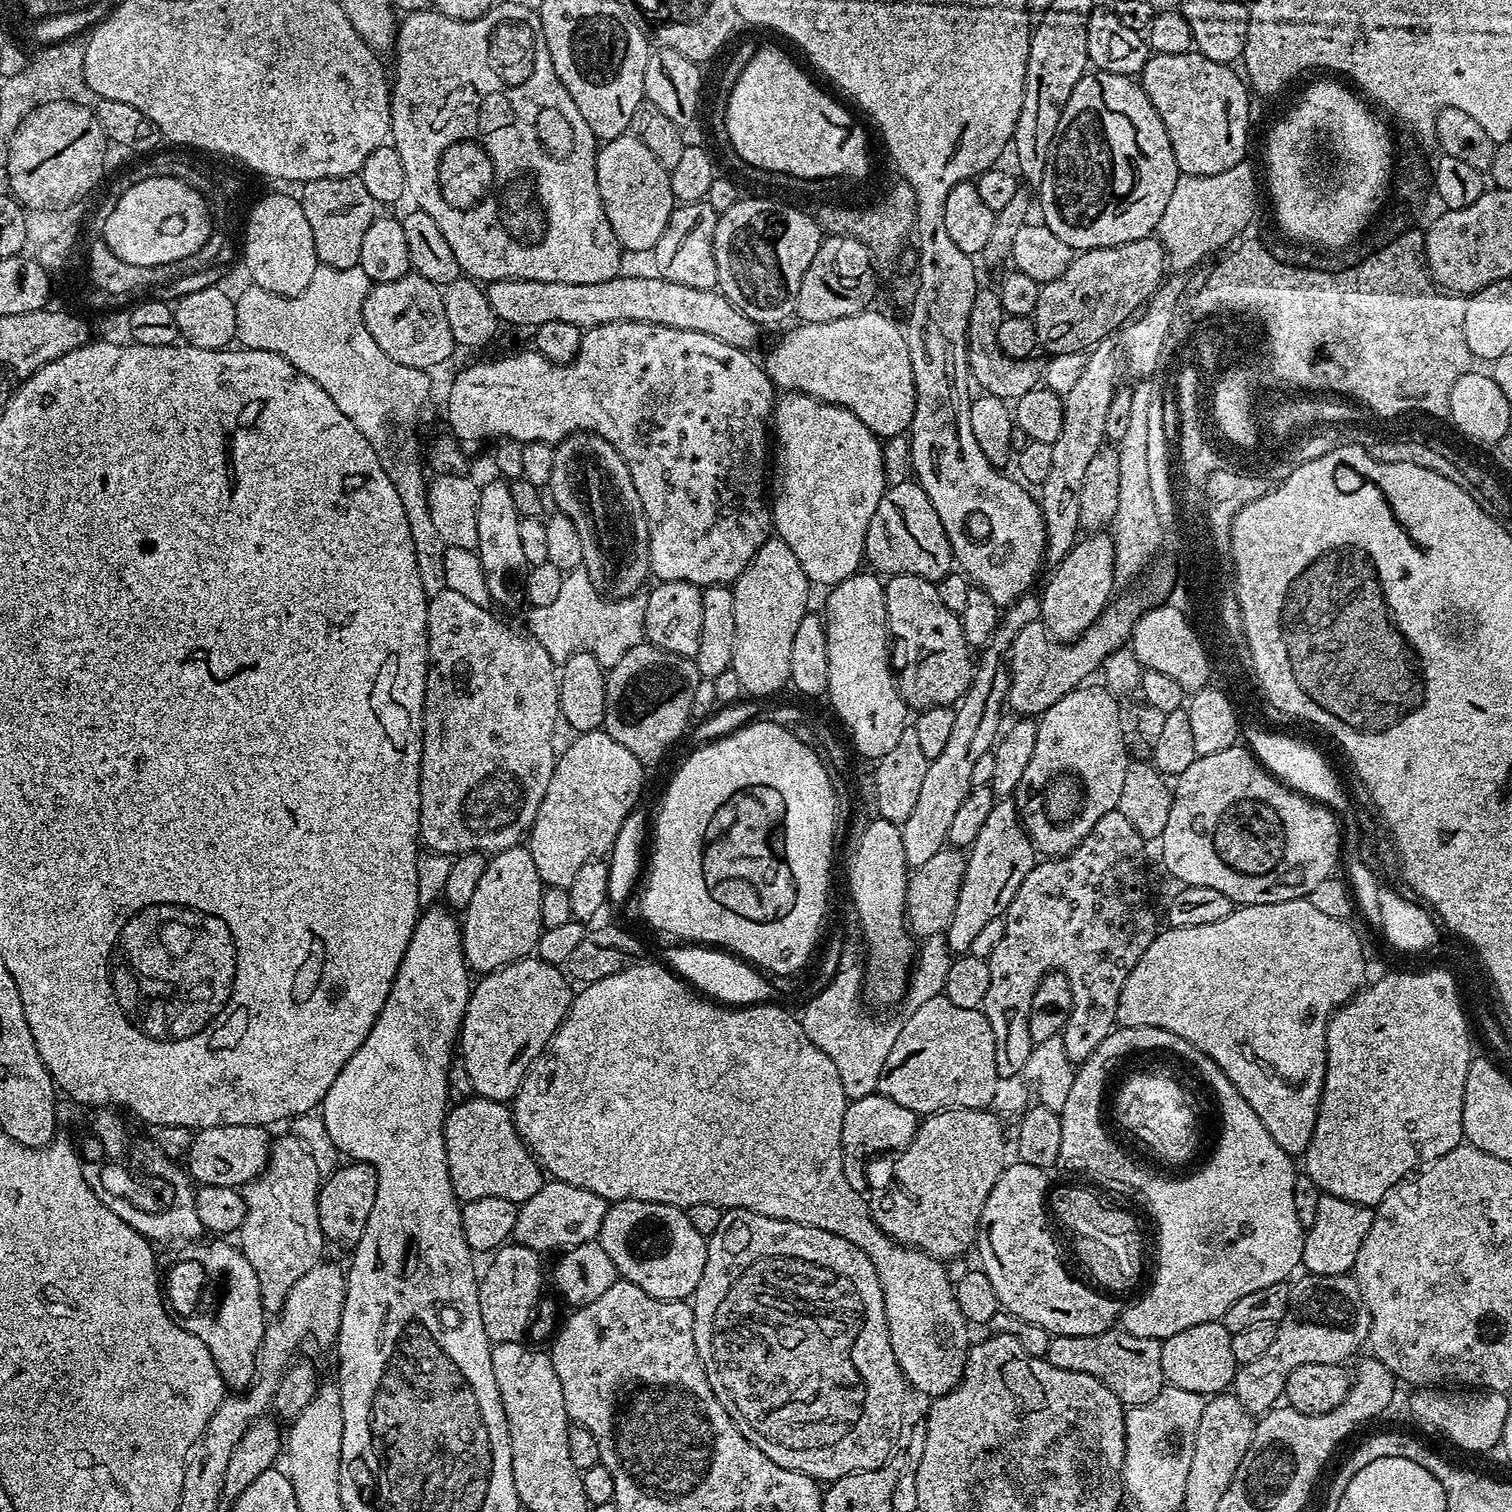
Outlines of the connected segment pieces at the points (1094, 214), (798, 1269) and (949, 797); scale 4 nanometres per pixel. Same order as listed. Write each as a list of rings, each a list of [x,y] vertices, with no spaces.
[[[1092,70],[1085,74],[1062,110],[1061,120],[1058,122],[1057,132],[1053,136],[1052,146],[1048,152],[1048,161],[1045,166],[1045,173],[1042,174],[1042,182],[1038,187],[1038,212],[1042,215],[1042,223],[1049,228],[1062,242],[1069,244],[1073,250],[1087,250],[1090,248],[1117,248],[1130,242],[1149,239],[1155,233],[1162,213],[1166,210],[1166,202],[1170,202],[1170,194],[1174,194],[1174,186],[1181,178],[1181,170],[1174,158],[1174,146],[1170,146],[1170,134],[1166,134],[1166,126],[1162,118],[1158,118],[1158,110],[1150,102],[1150,98],[1140,87],[1139,83],[1131,76],[1122,74],[1110,74]]]
[[[741,1208],[722,1211],[722,1222],[718,1222],[718,1230],[707,1237],[707,1242],[706,1266],[702,1266],[702,1278],[696,1293],[690,1298],[694,1314],[694,1342],[710,1382],[710,1390],[714,1390],[726,1414],[730,1414],[734,1426],[738,1426],[740,1433],[758,1446],[770,1462],[778,1462],[778,1466],[806,1474],[817,1482],[831,1482],[851,1472],[882,1466],[893,1455],[892,1443],[900,1436],[900,1391],[906,1388],[906,1381],[890,1346],[888,1327],[884,1321],[882,1286],[878,1282],[874,1262],[870,1262],[870,1258],[866,1258],[854,1242],[846,1242],[846,1238],[838,1234]]]
[[[1021,595],[1012,601],[1003,613],[1002,619],[996,627],[990,641],[983,649],[984,657],[979,657],[978,667],[972,673],[972,681],[964,699],[955,705],[954,731],[950,733],[946,747],[938,758],[928,761],[926,779],[922,781],[922,791],[918,793],[918,802],[906,818],[899,825],[902,838],[902,850],[909,869],[921,868],[929,858],[934,858],[940,849],[948,844],[950,822],[954,822],[954,813],[972,789],[970,773],[974,770],[974,762],[982,758],[982,754],[993,751],[994,745],[1001,735],[1000,715],[1006,712],[1008,702],[1008,687],[1012,681],[1010,671],[1010,653],[1018,630],[1030,622],[1034,622],[1040,615],[1040,601],[1034,595]]]

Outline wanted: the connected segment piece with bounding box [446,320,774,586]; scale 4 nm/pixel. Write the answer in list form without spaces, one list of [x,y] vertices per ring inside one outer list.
[[[623,320],[622,322],[614,322],[606,326],[598,326],[597,328],[589,328],[581,335],[580,349],[576,355],[576,359],[571,364],[552,364],[542,353],[529,350],[529,352],[516,352],[513,356],[500,356],[497,360],[488,360],[485,364],[472,364],[465,372],[460,372],[456,376],[456,381],[452,384],[452,389],[446,392],[446,398],[452,402],[452,416],[476,416],[476,412],[560,412],[560,420],[568,420],[568,428],[564,428],[570,438],[579,434],[591,434],[593,436],[601,436],[606,442],[610,442],[610,446],[614,446],[614,450],[618,450],[618,454],[626,462],[626,466],[630,470],[630,478],[634,482],[634,490],[638,490],[638,498],[642,502],[642,510],[648,519],[648,566],[651,575],[657,581],[662,580],[681,580],[682,582],[690,582],[697,586],[707,586],[709,584],[726,584],[731,585],[742,574],[742,570],[746,570],[748,563],[754,558],[754,554],[760,547],[770,539],[772,527],[772,513],[770,511],[769,501],[764,500],[764,459],[770,456],[770,417],[774,407],[774,385],[772,380],[763,367],[760,368],[751,360],[749,353],[743,348],[735,348],[726,342],[718,342],[718,338],[710,338],[710,334],[698,334],[694,330],[678,330],[670,326],[658,326],[657,324],[643,324],[642,322],[630,322]]]

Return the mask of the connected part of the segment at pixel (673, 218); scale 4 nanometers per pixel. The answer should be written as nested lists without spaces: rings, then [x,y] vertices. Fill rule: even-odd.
[[[707,199],[695,200],[689,204],[677,203],[672,209],[670,218],[666,222],[666,230],[662,230],[662,238],[658,238],[656,247],[654,249],[654,257],[656,256],[656,268],[654,268],[655,275],[666,282],[678,282],[678,286],[690,286],[693,290],[713,290],[717,287],[716,279],[718,278],[718,262],[714,262],[714,230],[716,229],[716,222],[718,213],[714,210],[714,206],[708,204]]]

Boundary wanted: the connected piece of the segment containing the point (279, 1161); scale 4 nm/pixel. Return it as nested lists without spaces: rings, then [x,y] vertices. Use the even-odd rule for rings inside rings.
[[[280,1136],[272,1140],[272,1153],[268,1156],[268,1166],[248,1184],[243,1185],[244,1201],[248,1209],[238,1233],[238,1247],[244,1257],[254,1266],[258,1274],[258,1286],[262,1294],[262,1306],[265,1313],[275,1314],[286,1302],[294,1282],[302,1278],[314,1265],[321,1263],[320,1256],[326,1249],[322,1226],[318,1222],[318,1198],[322,1183],[320,1168],[308,1148],[296,1136]]]

